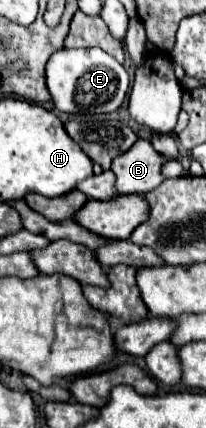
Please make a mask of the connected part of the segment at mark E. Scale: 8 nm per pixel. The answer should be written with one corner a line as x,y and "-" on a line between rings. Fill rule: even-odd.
60,49
46,65
46,85
58,111
112,113
126,97
126,69
102,49

